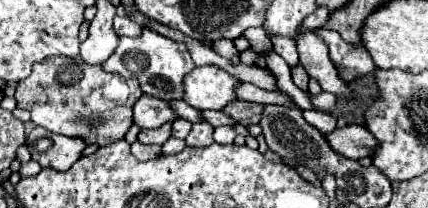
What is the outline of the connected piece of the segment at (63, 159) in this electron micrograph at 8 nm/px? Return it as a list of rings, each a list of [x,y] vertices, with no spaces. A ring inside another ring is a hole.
[[[34,127],[26,143],[34,161],[56,171],[66,171],[74,161],[82,157],[82,151],[86,149],[84,139],[56,135],[44,127]]]

